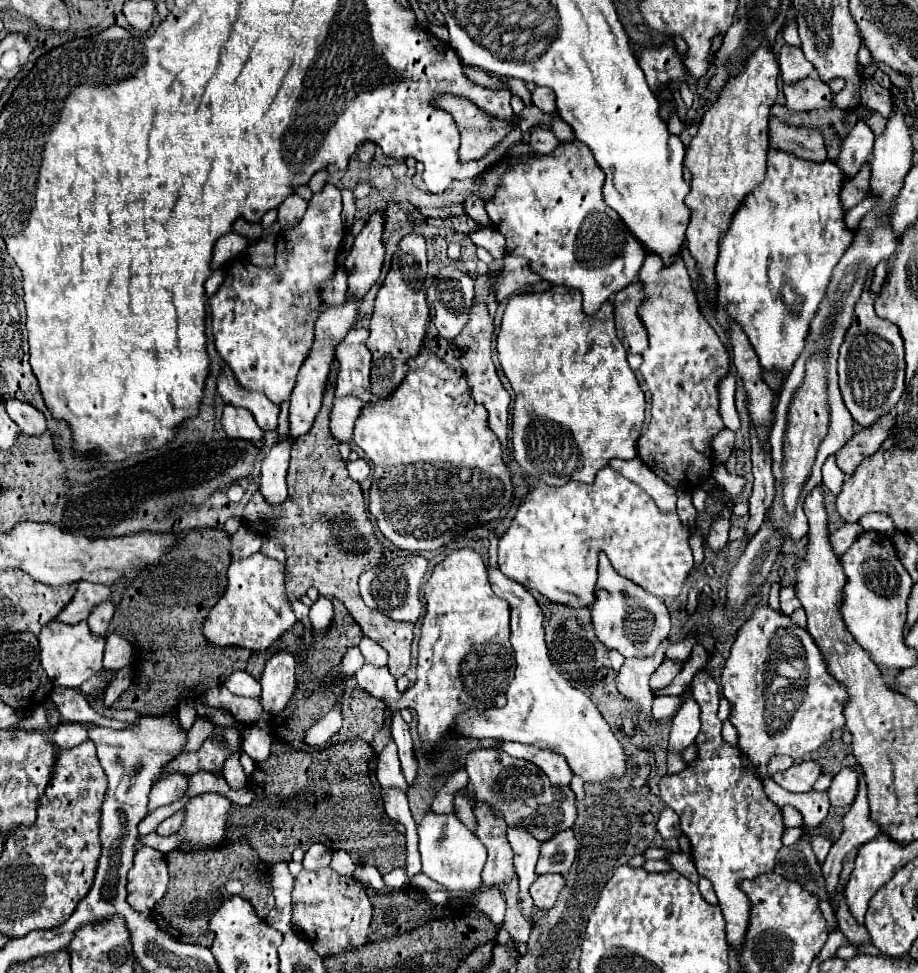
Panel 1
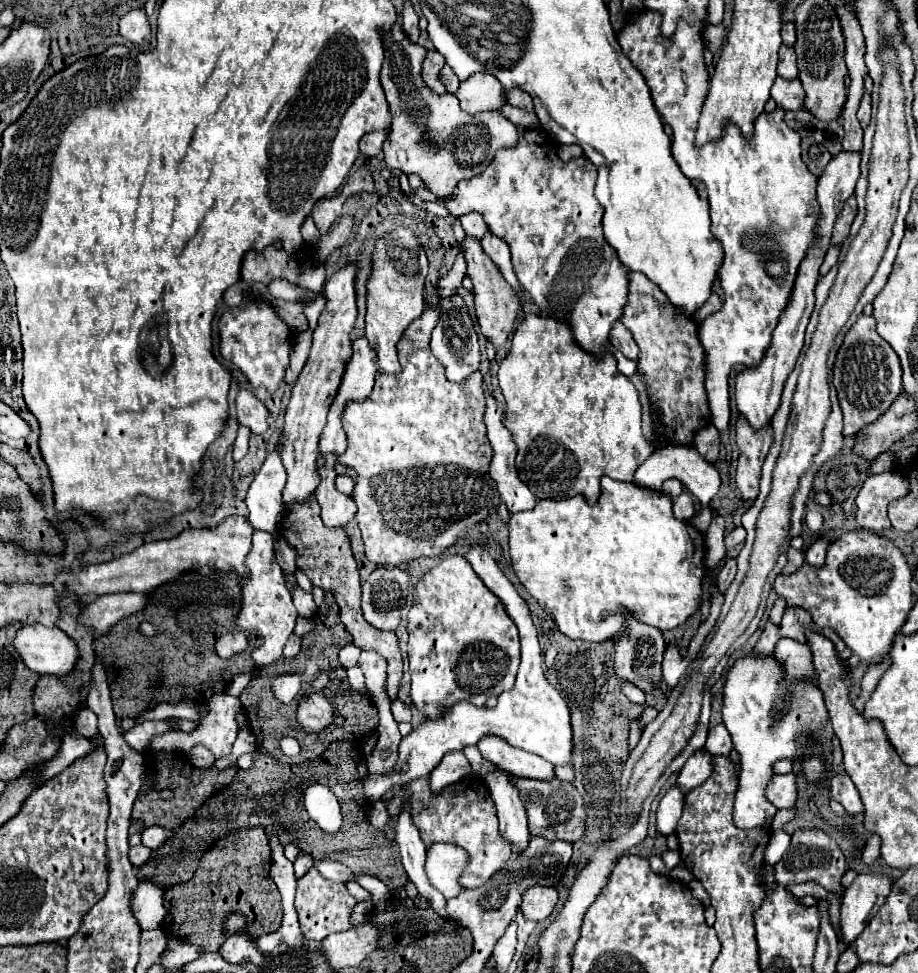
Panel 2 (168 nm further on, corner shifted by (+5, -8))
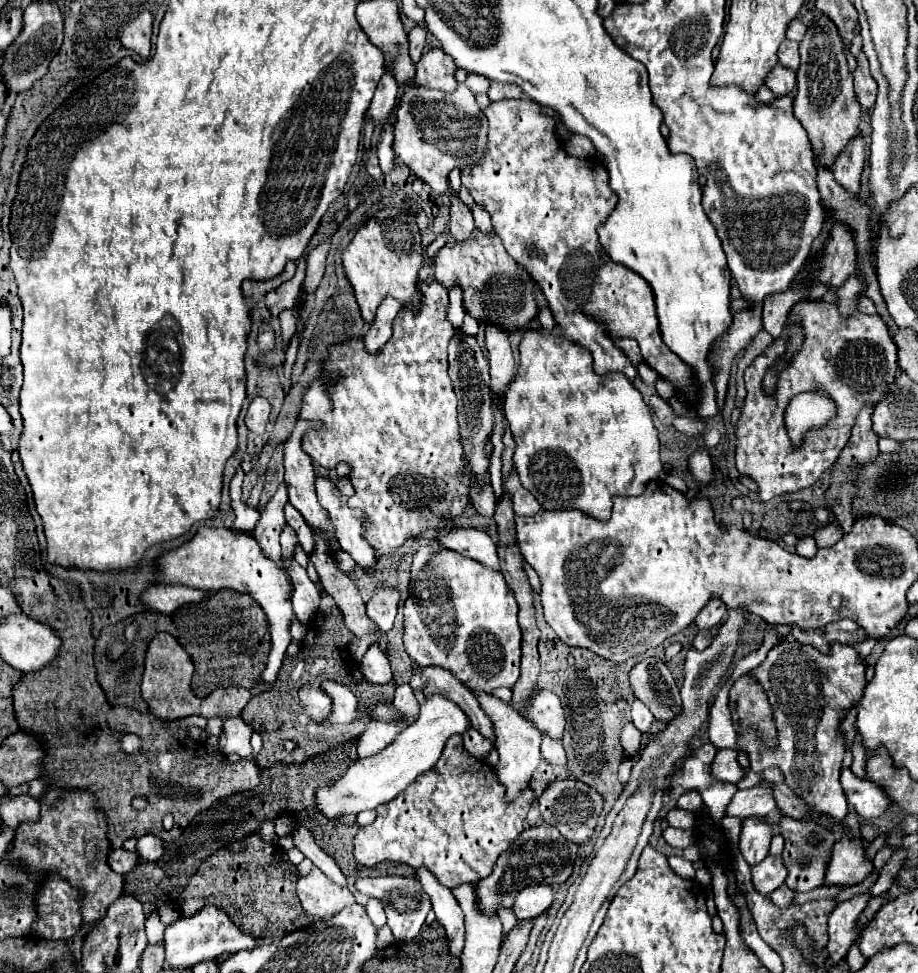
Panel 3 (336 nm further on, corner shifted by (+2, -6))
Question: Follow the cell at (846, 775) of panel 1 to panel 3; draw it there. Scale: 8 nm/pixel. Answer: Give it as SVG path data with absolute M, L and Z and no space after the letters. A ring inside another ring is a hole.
M849 768L841 770L841 786L849 804L857 810L861 818L879 818L893 804L893 800L883 792L883 788L879 788L875 782L859 780Z

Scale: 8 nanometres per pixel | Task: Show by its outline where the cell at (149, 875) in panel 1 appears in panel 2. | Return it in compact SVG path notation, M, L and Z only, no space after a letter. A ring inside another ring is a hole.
M140 880L136 890L132 890L132 914L140 930L158 928L166 914L162 888L150 880Z

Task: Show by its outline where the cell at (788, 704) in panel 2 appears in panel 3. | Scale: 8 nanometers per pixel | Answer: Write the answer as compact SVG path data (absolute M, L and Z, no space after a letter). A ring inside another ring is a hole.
M763 818L743 820L739 848L749 866L755 866L767 858L769 844L771 844L771 826Z

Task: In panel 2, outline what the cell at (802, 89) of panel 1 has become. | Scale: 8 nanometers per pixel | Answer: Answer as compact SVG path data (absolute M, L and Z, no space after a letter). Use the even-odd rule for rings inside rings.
M776 78L774 86L772 86L772 98L776 100L776 104L784 110L800 110L804 108L804 88L800 80L784 80L784 78Z

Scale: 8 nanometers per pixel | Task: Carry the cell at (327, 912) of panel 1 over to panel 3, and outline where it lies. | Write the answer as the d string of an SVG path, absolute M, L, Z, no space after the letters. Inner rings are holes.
M315 866L307 876L299 876L297 896L301 900L303 910L321 920L331 920L331 916L355 902L347 886L335 884Z

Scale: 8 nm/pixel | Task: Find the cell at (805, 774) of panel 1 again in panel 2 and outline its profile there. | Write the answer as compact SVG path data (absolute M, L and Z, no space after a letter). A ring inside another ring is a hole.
M776 774L772 776L768 788L766 788L766 798L776 806L776 808L790 808L798 800L798 788L796 788L796 774Z

